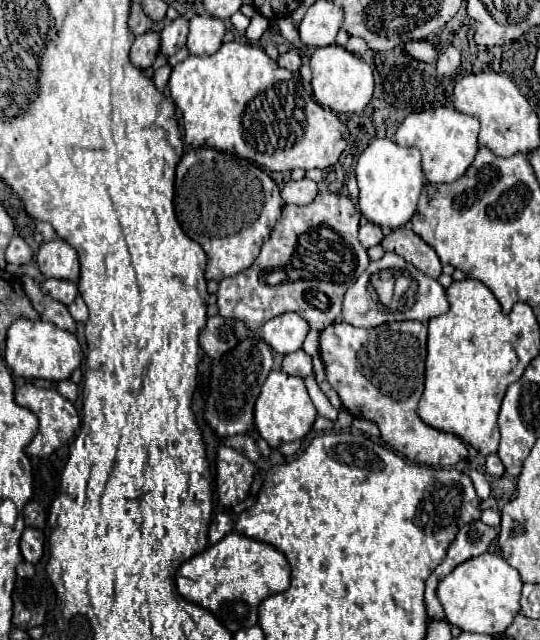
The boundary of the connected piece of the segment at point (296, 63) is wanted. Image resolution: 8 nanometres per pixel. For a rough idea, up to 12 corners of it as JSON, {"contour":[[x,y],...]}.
{"contour":[[297,50],[279,54],[279,66],[291,72],[301,68]]}

